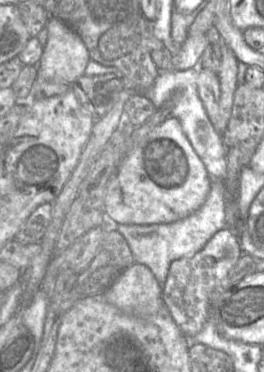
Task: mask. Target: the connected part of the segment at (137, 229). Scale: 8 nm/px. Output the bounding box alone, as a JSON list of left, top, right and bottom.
[113,181,227,287]

